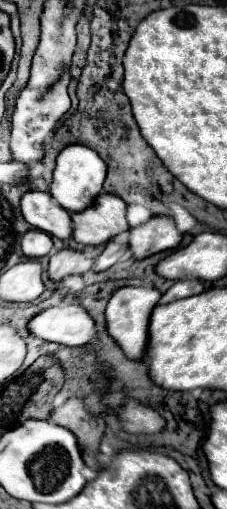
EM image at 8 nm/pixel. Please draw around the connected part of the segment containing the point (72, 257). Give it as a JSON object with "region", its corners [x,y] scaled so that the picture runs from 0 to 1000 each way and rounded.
{"region":[[[264,491],[220,503],[211,542],[238,554],[273,554],[273,546],[317,538],[370,538],[405,527],[405,511],[335,491]]]}

